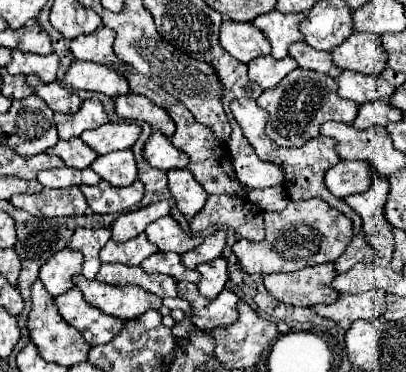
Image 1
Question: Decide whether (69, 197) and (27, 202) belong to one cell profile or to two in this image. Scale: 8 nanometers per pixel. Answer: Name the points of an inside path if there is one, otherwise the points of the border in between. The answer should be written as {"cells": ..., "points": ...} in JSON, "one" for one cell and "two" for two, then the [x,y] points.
{"cells":"one","points":[[48,201]]}

